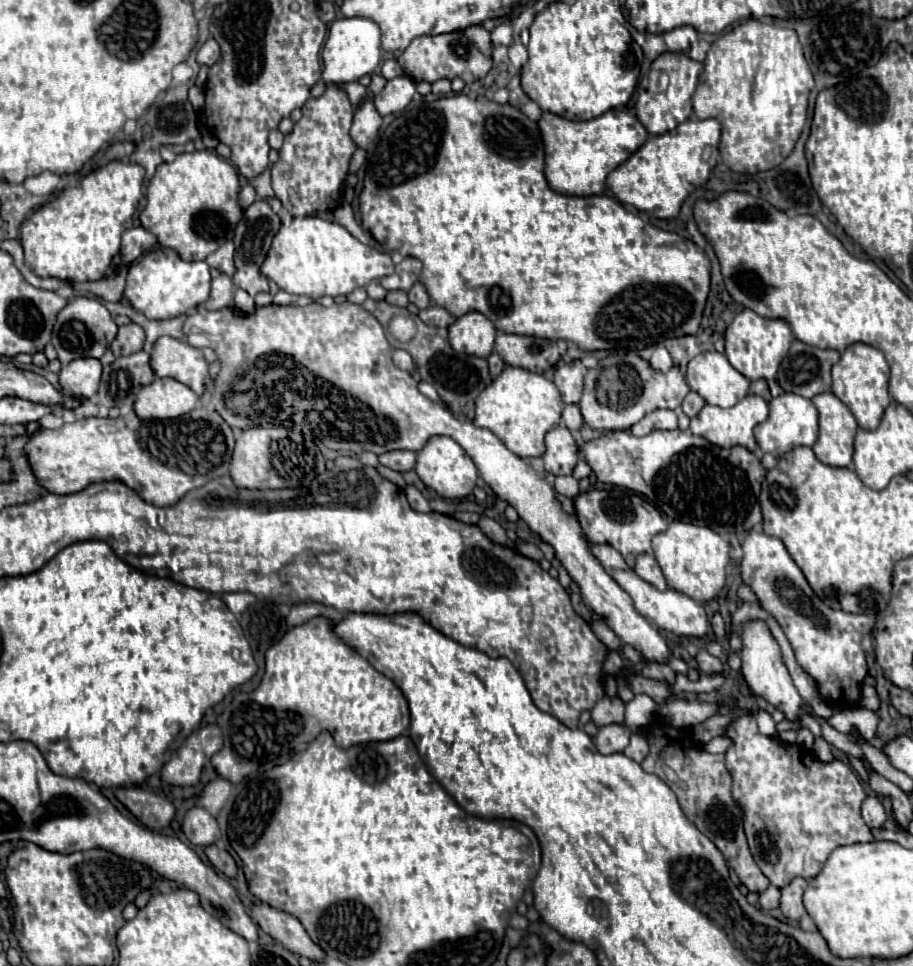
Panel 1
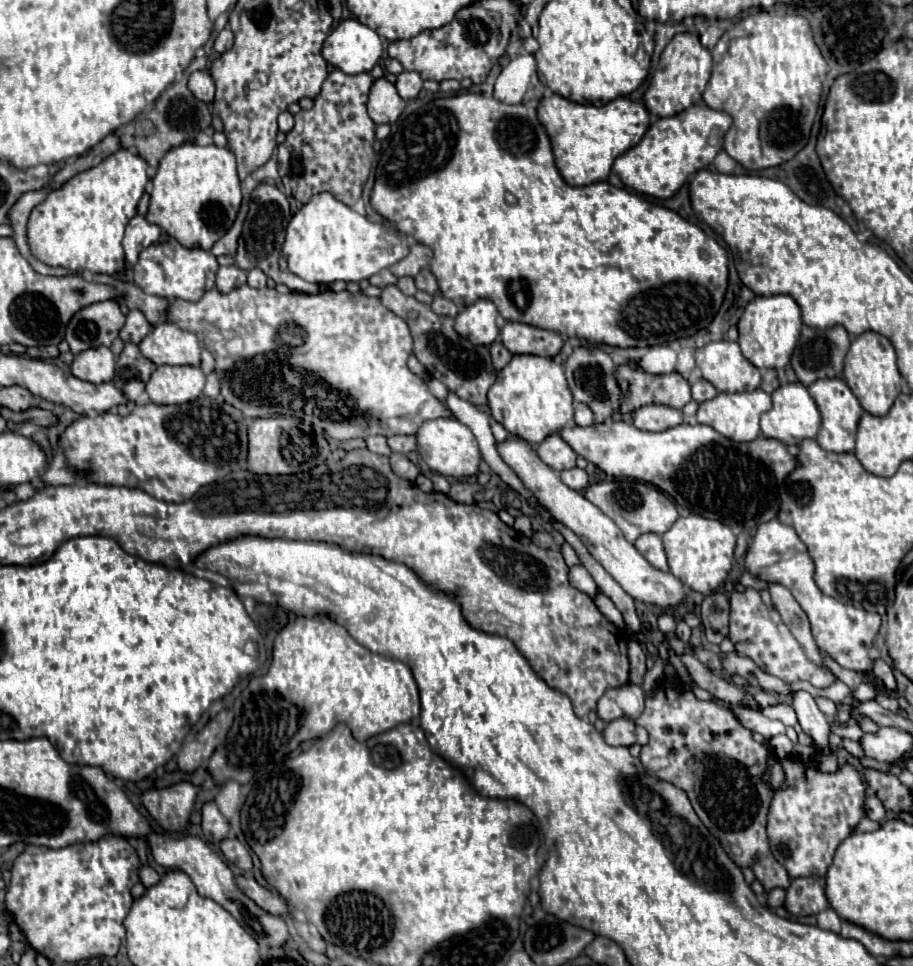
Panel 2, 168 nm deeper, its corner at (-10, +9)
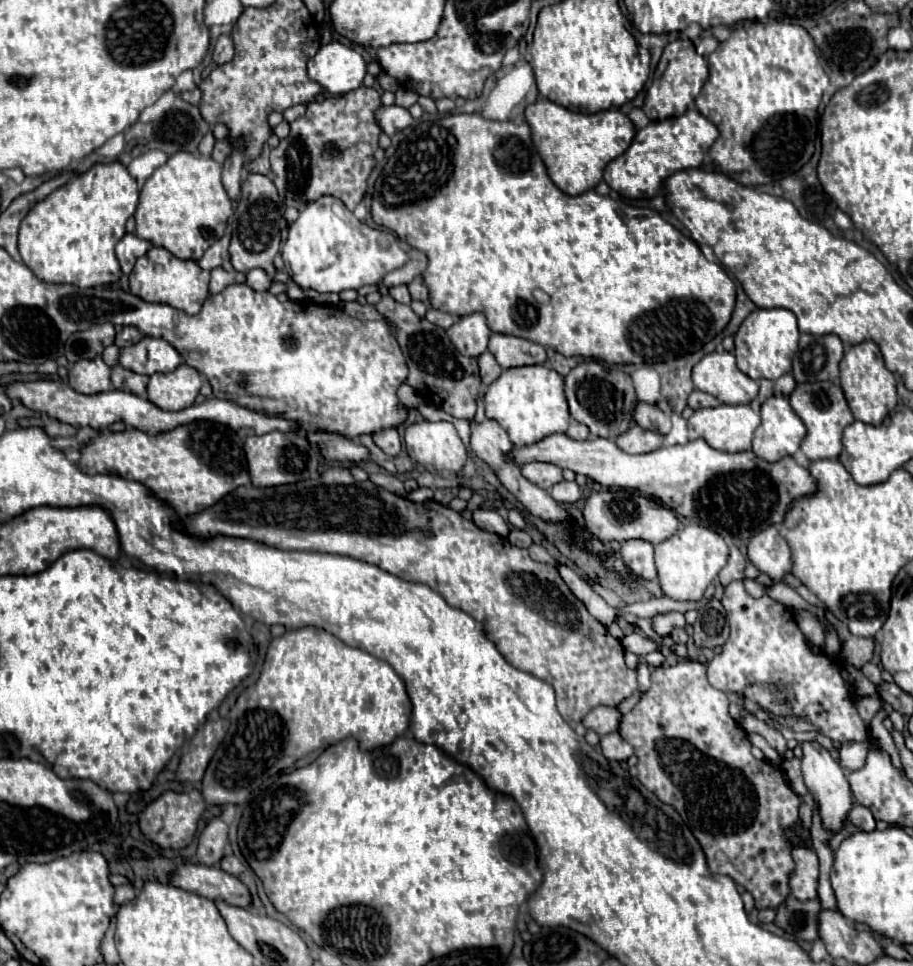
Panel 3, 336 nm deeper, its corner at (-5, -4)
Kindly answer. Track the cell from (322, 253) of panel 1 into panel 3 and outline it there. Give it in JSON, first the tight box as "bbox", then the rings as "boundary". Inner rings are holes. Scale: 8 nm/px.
{"bbox":[281,195,409,293],"boundary":[[[325,195],[319,201],[311,203],[299,215],[299,219],[291,223],[289,237],[281,249],[281,257],[287,265],[291,279],[301,289],[313,289],[319,293],[339,293],[343,289],[359,289],[363,285],[379,283],[387,273],[403,267],[409,259],[409,253],[405,242],[375,224],[370,208],[366,206],[363,199],[353,211],[350,211],[337,197]]]}

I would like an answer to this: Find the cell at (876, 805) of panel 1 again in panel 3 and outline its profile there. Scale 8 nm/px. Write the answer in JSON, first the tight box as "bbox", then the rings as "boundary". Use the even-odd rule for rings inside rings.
{"bbox":[847,805,875,831],"boundary":[[[855,805],[847,817],[855,825],[855,829],[859,829],[859,831],[875,831],[875,819],[873,819],[873,815],[871,815],[871,811],[867,807]]]}

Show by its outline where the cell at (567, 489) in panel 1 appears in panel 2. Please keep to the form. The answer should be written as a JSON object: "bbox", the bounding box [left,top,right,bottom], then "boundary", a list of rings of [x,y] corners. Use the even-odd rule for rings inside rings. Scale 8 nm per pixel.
{"bbox":[560,468,588,490],"boundary":[[[570,468],[570,470],[560,472],[560,480],[572,490],[584,490],[588,486],[588,474],[580,468]]]}

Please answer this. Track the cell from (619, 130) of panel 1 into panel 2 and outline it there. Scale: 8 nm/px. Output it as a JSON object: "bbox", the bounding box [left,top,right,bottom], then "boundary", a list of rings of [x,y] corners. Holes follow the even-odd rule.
{"bbox":[538,94,650,186],"boundary":[[[560,94],[544,96],[538,104],[538,120],[544,124],[552,142],[552,152],[562,178],[570,186],[586,186],[606,180],[616,156],[640,142],[640,136],[648,130],[650,114],[644,104],[616,98],[604,106],[576,104]]]}

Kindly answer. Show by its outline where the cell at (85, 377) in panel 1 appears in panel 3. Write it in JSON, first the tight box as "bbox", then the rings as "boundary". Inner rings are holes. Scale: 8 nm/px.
{"bbox":[69,357,113,395],"boundary":[[[101,357],[77,361],[69,369],[69,385],[85,395],[111,391],[113,387],[109,377],[111,377],[111,367],[107,367]]]}

